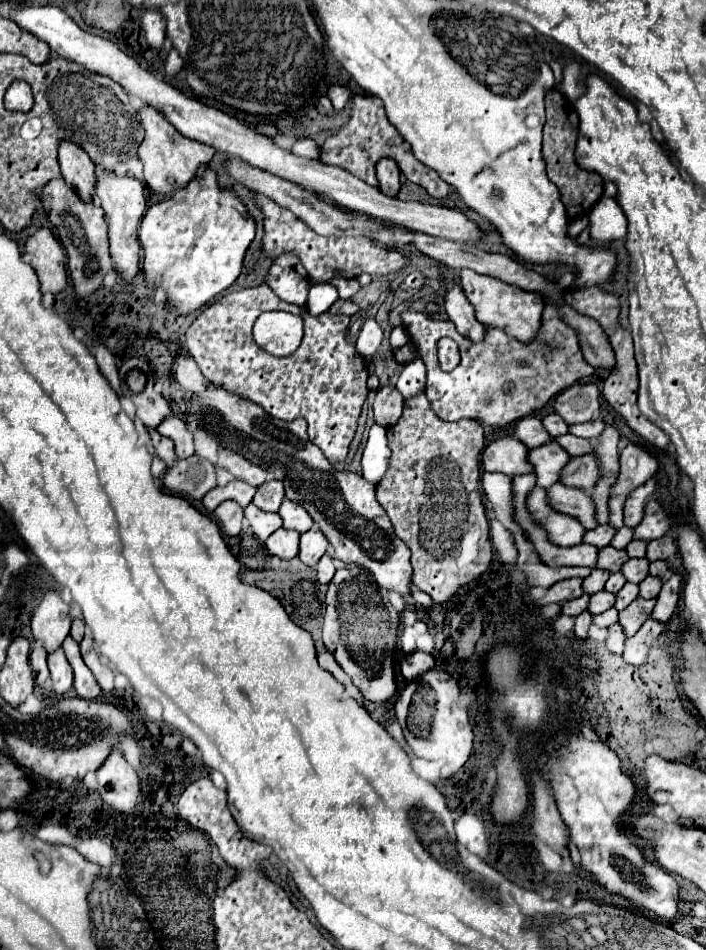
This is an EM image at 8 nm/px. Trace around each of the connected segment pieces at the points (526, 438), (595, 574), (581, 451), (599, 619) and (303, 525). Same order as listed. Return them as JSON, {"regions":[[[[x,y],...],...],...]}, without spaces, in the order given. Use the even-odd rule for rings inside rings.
{"regions":[[[[537,417],[521,419],[521,421],[517,423],[517,427],[515,427],[515,437],[521,439],[529,449],[541,447],[541,445],[553,441],[553,437],[543,429],[541,419],[537,419]]],[[[593,569],[591,571],[591,575],[589,577],[585,577],[583,579],[583,589],[585,589],[585,593],[597,593],[597,591],[601,591],[603,587],[605,587],[605,581],[609,579],[609,571],[603,571],[603,569]]],[[[565,433],[561,435],[559,439],[555,439],[559,445],[563,445],[563,449],[571,455],[571,457],[577,457],[577,455],[585,455],[585,453],[591,453],[593,451],[593,445],[589,439],[581,439],[581,437],[575,437],[571,433]]],[[[611,607],[611,609],[607,609],[605,613],[595,615],[595,617],[593,617],[593,623],[599,625],[599,627],[611,627],[617,619],[619,619],[619,611],[617,611],[615,607]]],[[[285,499],[281,503],[281,509],[279,509],[279,515],[283,519],[283,527],[285,529],[295,529],[299,533],[305,533],[311,529],[313,525],[313,519],[309,517],[309,513],[299,505],[299,503],[293,503],[289,499]]]]}

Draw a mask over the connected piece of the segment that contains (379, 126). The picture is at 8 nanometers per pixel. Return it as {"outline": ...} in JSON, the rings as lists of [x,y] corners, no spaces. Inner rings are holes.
{"outline":[[[359,95],[353,99],[353,117],[351,123],[347,125],[347,131],[341,131],[333,137],[329,137],[323,147],[319,147],[319,161],[325,165],[335,165],[341,167],[349,173],[353,173],[355,177],[363,179],[365,183],[377,187],[377,177],[375,177],[375,163],[381,157],[393,157],[399,163],[401,172],[414,173],[414,178],[417,178],[417,183],[435,199],[444,199],[451,193],[451,187],[447,187],[447,183],[443,183],[439,179],[439,175],[429,169],[427,165],[423,165],[419,159],[415,159],[411,145],[399,135],[399,131],[395,131],[395,127],[389,123],[387,115],[385,115],[385,107],[383,101],[377,97],[365,97]],[[355,111],[363,111],[361,115],[355,117]],[[361,117],[361,123],[357,123]]]}

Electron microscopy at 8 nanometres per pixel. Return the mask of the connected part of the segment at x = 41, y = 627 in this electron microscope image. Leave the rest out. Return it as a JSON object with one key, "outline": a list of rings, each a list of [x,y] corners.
{"outline":[[[47,591],[31,617],[31,631],[35,641],[39,641],[47,653],[53,653],[69,635],[69,627],[69,605],[61,599],[59,591]]]}

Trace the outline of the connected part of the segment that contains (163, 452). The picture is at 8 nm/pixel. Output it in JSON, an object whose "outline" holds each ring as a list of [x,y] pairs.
{"outline":[[[149,429],[151,433],[151,441],[153,441],[153,447],[155,447],[155,453],[167,463],[167,467],[171,467],[173,459],[175,459],[175,451],[173,451],[173,441],[159,435],[155,429]]]}

